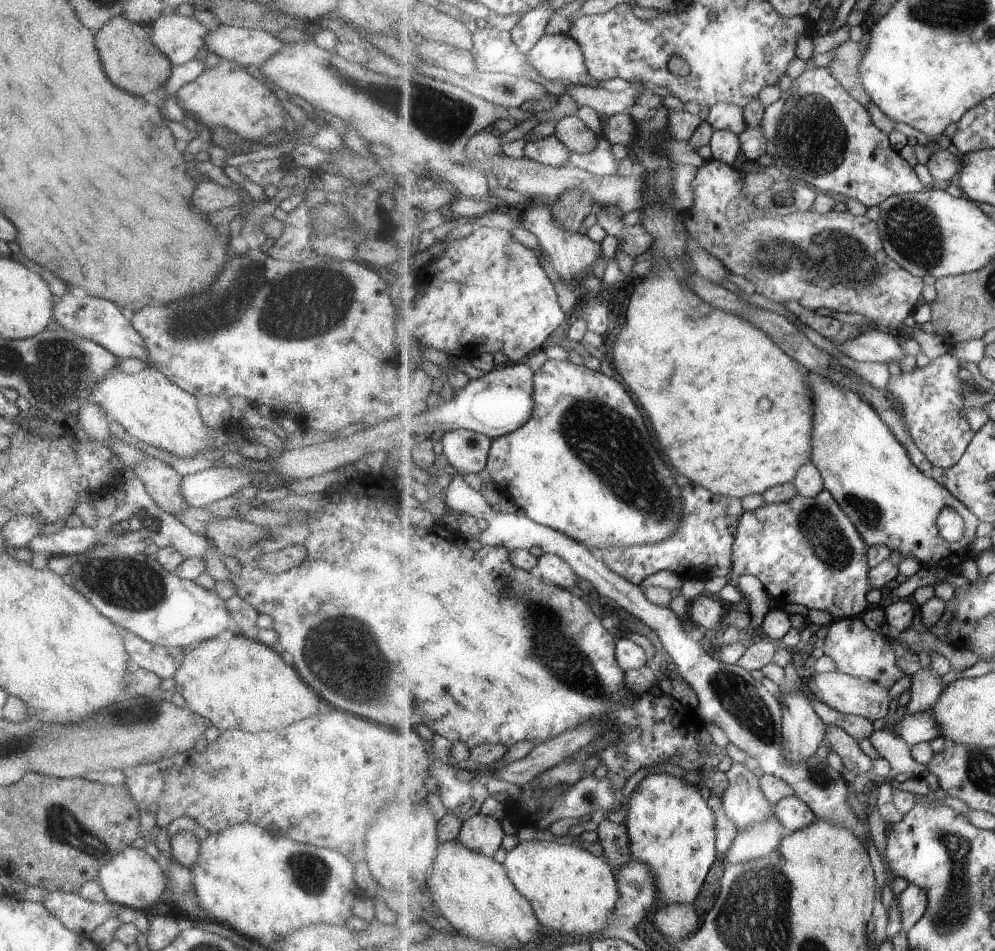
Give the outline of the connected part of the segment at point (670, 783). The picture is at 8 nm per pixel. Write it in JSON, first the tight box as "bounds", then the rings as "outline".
{"bounds":[624,773,717,908],"outline":[[[655,773],[645,777],[635,788],[624,823],[628,828],[629,848],[633,859],[646,864],[654,874],[659,902],[657,908],[673,903],[693,905],[697,896],[701,894],[707,875],[717,860],[717,850],[715,850],[717,830],[715,830],[713,807],[713,801],[705,791],[681,776]]]}

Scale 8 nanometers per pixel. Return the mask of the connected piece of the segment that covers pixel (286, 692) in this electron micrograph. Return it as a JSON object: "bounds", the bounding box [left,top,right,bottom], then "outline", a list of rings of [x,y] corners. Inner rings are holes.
{"bounds":[170,632,319,733],"outline":[[[231,632],[199,641],[186,649],[183,660],[170,677],[174,680],[175,690],[183,697],[183,707],[207,719],[210,726],[215,726],[220,731],[241,729],[254,733],[279,730],[295,720],[315,714],[319,704],[315,692],[309,690],[309,686],[298,677],[293,666],[276,647]]]}

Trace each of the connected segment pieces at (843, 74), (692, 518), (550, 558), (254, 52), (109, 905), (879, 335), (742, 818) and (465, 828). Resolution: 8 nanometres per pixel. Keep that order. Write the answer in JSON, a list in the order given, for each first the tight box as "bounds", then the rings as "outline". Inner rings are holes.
[{"bounds":[827,41,872,106],"outline":[[[847,41],[837,46],[833,60],[827,67],[839,79],[839,82],[855,97],[863,106],[869,106],[872,100],[860,75],[863,57],[867,54],[868,44]]]},{"bounds":[597,484,745,586],"outline":[[[691,484],[682,488],[684,507],[680,515],[680,524],[676,532],[668,539],[655,545],[618,545],[617,547],[605,547],[597,552],[603,557],[605,564],[613,572],[620,574],[627,581],[643,586],[645,580],[662,570],[677,572],[685,580],[711,580],[715,576],[727,576],[734,570],[734,542],[740,527],[740,520],[745,514],[743,501],[737,497],[728,497],[711,492],[708,488]]]},{"bounds":[534,553,580,590],"outline":[[[542,553],[534,571],[541,579],[569,590],[579,582],[580,576],[563,560],[562,556]]]},{"bounds":[202,22,282,67],"outline":[[[217,22],[214,28],[206,30],[202,52],[213,52],[221,60],[237,63],[241,67],[257,66],[277,52],[282,44],[267,31]]]},{"bounds":[40,890,123,933],"outline":[[[46,890],[40,902],[61,924],[76,933],[90,933],[98,924],[123,910],[120,904],[111,901],[92,903],[79,898],[77,893],[64,893],[58,890]]]},{"bounds":[835,328,905,362],"outline":[[[866,328],[857,338],[835,345],[836,349],[857,362],[893,362],[903,360],[905,352],[895,340],[895,334],[877,328]]]},{"bounds":[718,762,773,832],"outline":[[[734,762],[727,776],[731,784],[718,802],[723,805],[737,832],[769,820],[773,814],[773,804],[763,796],[755,769],[749,770],[747,762]]]},{"bounds":[458,814,507,858],"outline":[[[484,814],[468,818],[462,826],[458,841],[473,852],[493,858],[506,847],[507,834],[502,821]]]}]

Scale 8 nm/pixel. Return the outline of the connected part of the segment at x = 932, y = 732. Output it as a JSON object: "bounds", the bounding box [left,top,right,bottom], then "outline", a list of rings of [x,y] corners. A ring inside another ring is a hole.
{"bounds":[885,710,943,747],"outline":[[[932,710],[914,715],[907,715],[897,720],[893,714],[885,723],[885,727],[895,727],[897,732],[907,741],[910,747],[922,742],[931,742],[935,738],[943,738],[942,726]]]}

